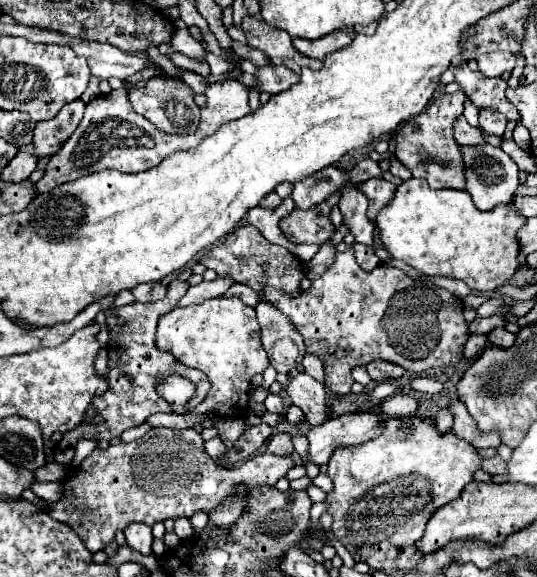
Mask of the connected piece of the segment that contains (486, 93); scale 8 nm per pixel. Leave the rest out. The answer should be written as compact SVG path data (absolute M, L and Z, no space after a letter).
M468 66L456 68L456 82L464 88L464 94L478 108L492 108L504 114L508 120L518 120L516 108L506 100L506 82L502 78L488 78L482 72L472 72Z

